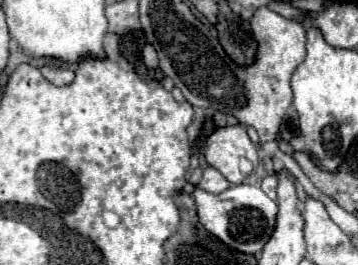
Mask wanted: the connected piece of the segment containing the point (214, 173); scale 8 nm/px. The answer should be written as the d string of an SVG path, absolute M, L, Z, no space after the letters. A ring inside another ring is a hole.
M207 166L207 168L203 170L203 178L201 178L201 182L199 182L199 188L205 190L205 192L211 192L211 194L219 194L219 192L223 192L225 188L229 188L229 182L221 176L219 170Z

